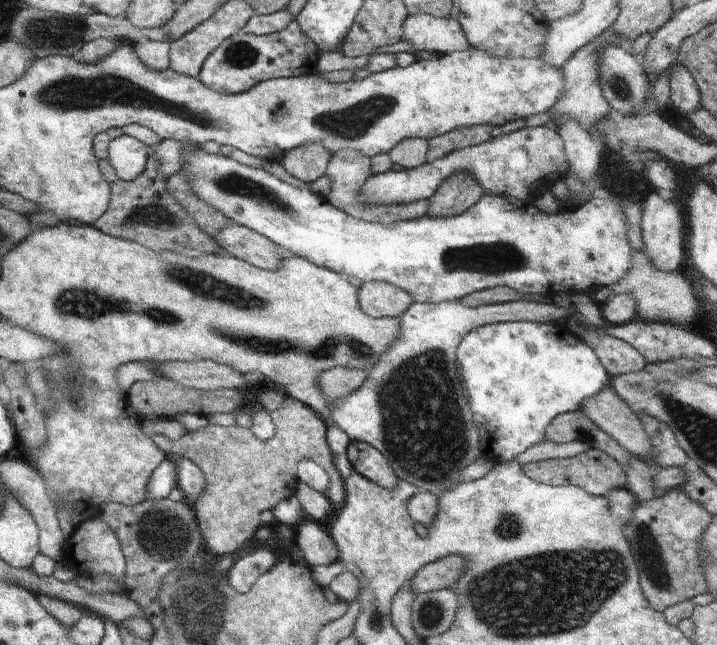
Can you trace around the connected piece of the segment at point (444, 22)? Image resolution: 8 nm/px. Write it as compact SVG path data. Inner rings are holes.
M426 12L410 14L404 20L405 34L400 38L411 43L415 54L420 51L454 54L471 46L455 18L436 18Z

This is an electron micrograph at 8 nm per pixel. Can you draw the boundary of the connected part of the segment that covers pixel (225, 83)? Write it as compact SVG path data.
M296 20L278 32L265 35L240 33L228 37L204 60L197 79L220 94L236 95L250 90L259 82L317 73L320 52L302 32Z

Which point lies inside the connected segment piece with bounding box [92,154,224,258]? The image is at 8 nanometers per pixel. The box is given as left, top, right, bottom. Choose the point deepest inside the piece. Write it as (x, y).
(142, 210)

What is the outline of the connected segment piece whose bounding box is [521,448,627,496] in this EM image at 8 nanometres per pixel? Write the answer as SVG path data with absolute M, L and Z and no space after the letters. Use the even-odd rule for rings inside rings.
M592 448L588 452L573 456L572 458L556 458L540 462L530 462L521 465L521 468L526 473L526 476L529 476L536 482L558 486L576 485L594 496L604 496L614 488L625 487L627 482L625 472L612 457L601 450Z

